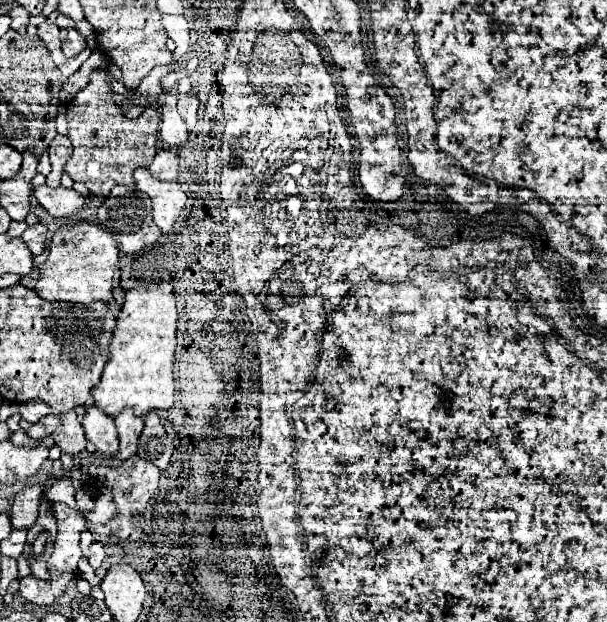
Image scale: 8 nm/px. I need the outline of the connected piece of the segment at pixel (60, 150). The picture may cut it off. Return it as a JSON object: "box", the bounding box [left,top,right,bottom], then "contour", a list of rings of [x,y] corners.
{"box":[46,134,72,186],"contour":[[[57,134],[48,148],[48,154],[50,154],[50,162],[52,162],[52,172],[50,172],[50,176],[46,176],[46,184],[58,186],[66,160],[72,155],[72,144],[68,136]]]}

